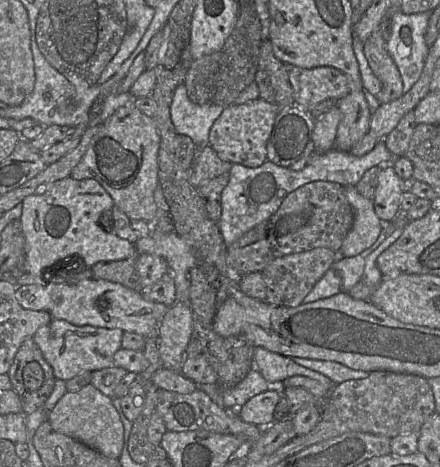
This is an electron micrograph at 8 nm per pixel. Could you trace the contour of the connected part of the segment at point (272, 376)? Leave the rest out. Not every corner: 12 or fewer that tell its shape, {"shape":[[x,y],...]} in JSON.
{"shape":[[253,347],[252,368],[270,386],[301,375],[325,386],[325,375],[291,357]]}

